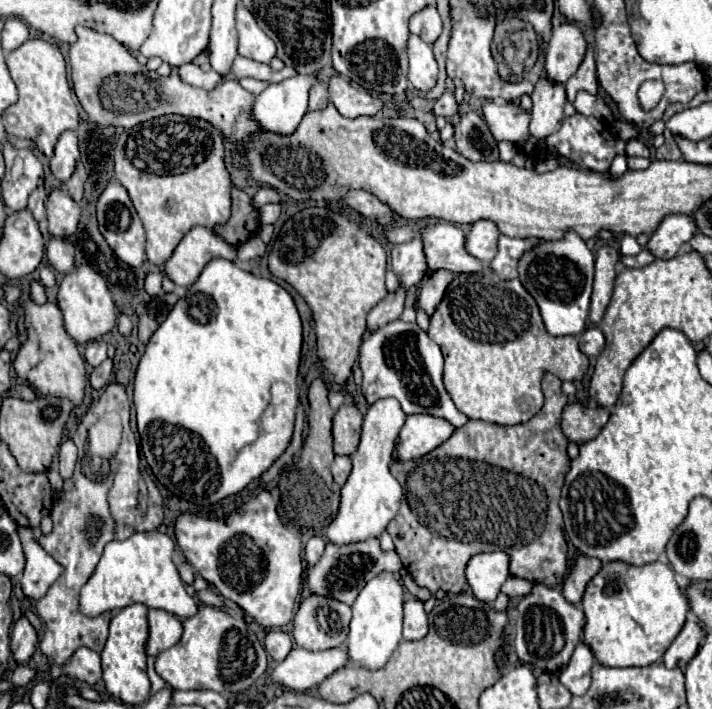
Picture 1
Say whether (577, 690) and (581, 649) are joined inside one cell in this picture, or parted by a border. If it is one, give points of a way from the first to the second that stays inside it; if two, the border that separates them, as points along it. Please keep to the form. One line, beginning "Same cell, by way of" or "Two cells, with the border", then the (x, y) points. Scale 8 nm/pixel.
Same cell, by way of (568, 683)

